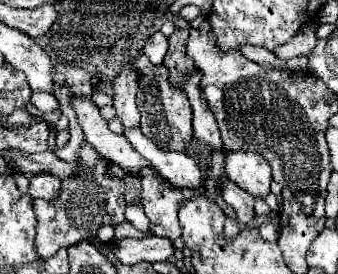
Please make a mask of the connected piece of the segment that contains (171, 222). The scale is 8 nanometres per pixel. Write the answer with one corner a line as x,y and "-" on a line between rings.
148,169
142,181
142,203
146,217
150,219
150,231
154,235
164,235
170,241
180,237
180,225
178,225
178,207
186,197
194,197
190,189
180,191
164,191
160,187
160,179
154,169

